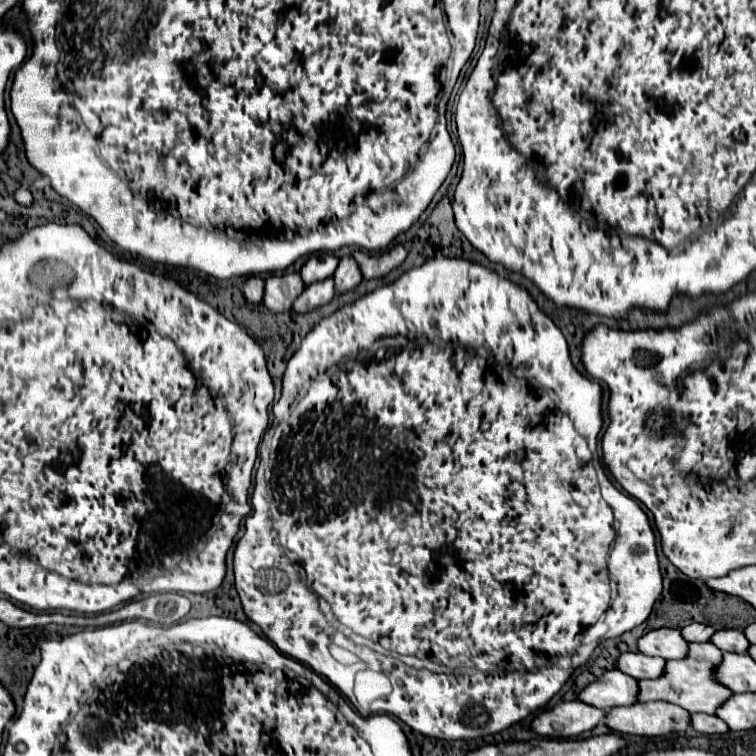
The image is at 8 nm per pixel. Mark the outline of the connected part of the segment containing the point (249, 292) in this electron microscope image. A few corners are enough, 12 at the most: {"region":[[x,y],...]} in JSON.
{"region":[[251,276],[243,284],[243,296],[251,304],[261,304],[263,280]]}

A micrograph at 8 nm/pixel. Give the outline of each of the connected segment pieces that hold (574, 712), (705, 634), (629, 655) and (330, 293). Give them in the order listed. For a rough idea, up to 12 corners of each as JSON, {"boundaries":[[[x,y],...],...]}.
{"boundaries":[[[579,700],[541,712],[531,730],[573,738],[593,730],[605,712]],[[689,624],[681,632],[687,642],[709,642],[715,628]],[[623,652],[617,670],[637,680],[659,678],[663,658]],[[333,278],[305,286],[293,302],[297,314],[325,306],[335,296]]]}

